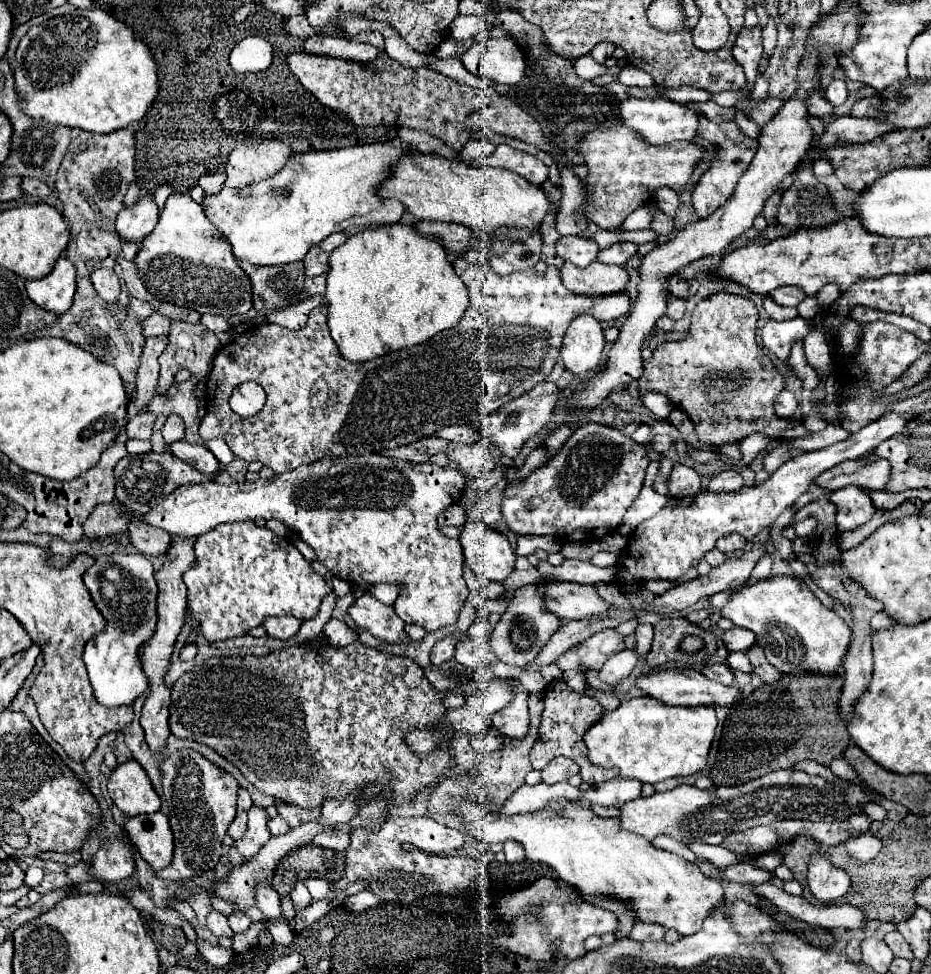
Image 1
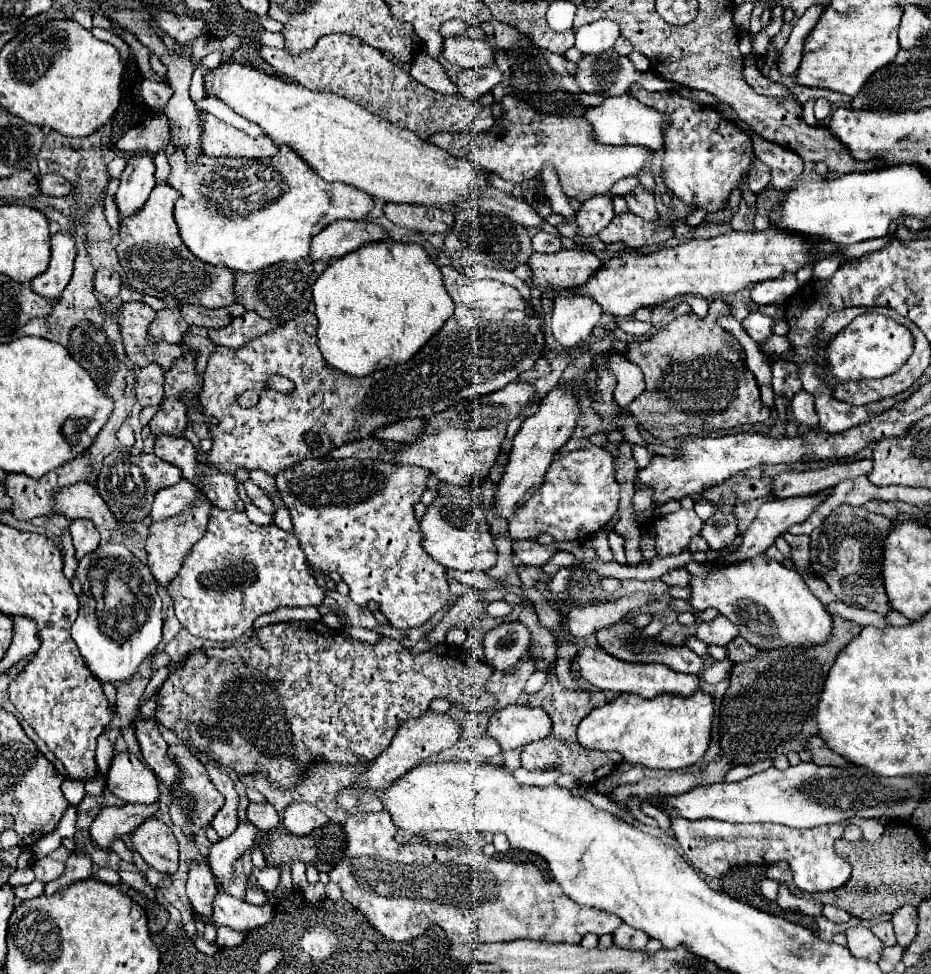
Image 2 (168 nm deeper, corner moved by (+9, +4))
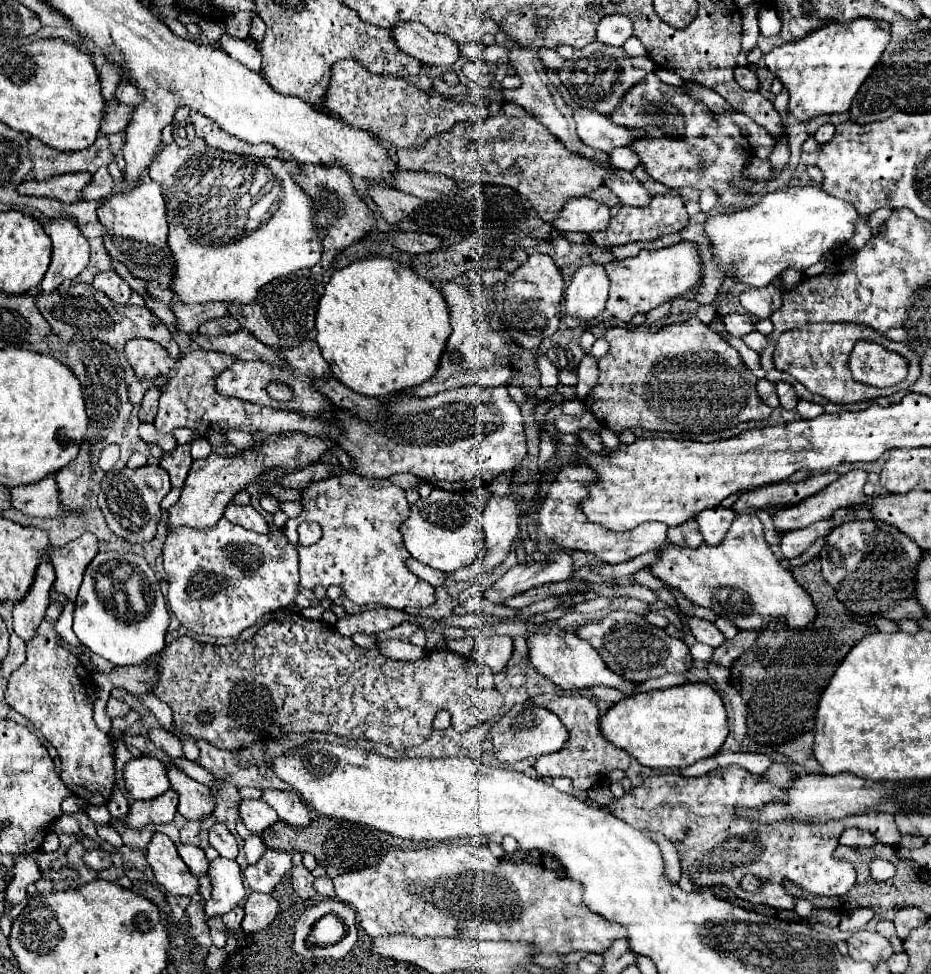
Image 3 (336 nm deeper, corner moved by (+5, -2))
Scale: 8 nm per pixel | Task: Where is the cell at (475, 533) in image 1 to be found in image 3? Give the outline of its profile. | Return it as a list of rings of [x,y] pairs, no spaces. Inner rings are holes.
[[[434,487],[426,499],[418,499],[410,505],[410,517],[400,525],[406,551],[420,563],[450,573],[458,567],[466,567],[478,555],[482,555],[482,533],[480,533],[482,511],[468,505],[460,493],[450,493]]]

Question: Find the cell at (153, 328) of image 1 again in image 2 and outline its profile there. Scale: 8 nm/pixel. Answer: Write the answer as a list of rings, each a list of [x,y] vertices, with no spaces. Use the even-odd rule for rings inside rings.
[[[138,301],[124,303],[118,311],[122,341],[126,353],[130,355],[130,361],[134,361],[140,367],[156,361],[167,372],[172,369],[172,365],[183,355],[183,352],[179,344],[154,341],[146,333],[154,317],[156,313],[146,303],[138,303]]]

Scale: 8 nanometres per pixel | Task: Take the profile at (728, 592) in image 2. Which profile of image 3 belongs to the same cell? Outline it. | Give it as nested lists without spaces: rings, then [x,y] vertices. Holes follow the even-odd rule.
[[[736,515],[730,531],[726,533],[720,545],[702,543],[700,547],[690,549],[666,541],[664,547],[658,549],[658,553],[660,553],[658,561],[650,565],[650,573],[654,577],[658,577],[662,583],[666,583],[672,589],[678,589],[694,605],[708,607],[716,615],[730,619],[738,629],[754,629],[760,633],[774,619],[784,621],[788,627],[806,627],[814,621],[816,611],[812,599],[806,595],[802,587],[798,587],[792,573],[780,565],[778,557],[772,553],[770,545],[764,539],[762,523],[756,515]]]

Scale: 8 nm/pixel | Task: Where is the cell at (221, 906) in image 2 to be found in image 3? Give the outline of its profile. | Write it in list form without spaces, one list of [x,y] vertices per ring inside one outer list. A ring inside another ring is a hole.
[[[240,905],[234,907],[230,913],[226,913],[226,915],[222,917],[222,921],[226,923],[226,927],[230,927],[234,933],[240,931],[240,923],[242,923],[242,919],[244,919],[244,909],[242,909]]]

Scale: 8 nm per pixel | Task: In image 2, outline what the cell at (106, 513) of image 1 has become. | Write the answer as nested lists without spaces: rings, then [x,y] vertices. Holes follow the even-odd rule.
[[[74,519],[70,523],[70,535],[74,541],[76,559],[82,559],[90,551],[94,551],[98,547],[98,541],[100,541],[98,529],[94,527],[92,521],[86,521],[86,519]]]

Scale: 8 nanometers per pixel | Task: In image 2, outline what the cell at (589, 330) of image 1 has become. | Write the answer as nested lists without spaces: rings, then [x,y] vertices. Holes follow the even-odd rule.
[[[560,291],[554,303],[550,329],[562,349],[574,349],[590,337],[592,329],[600,323],[602,309],[578,291]]]

